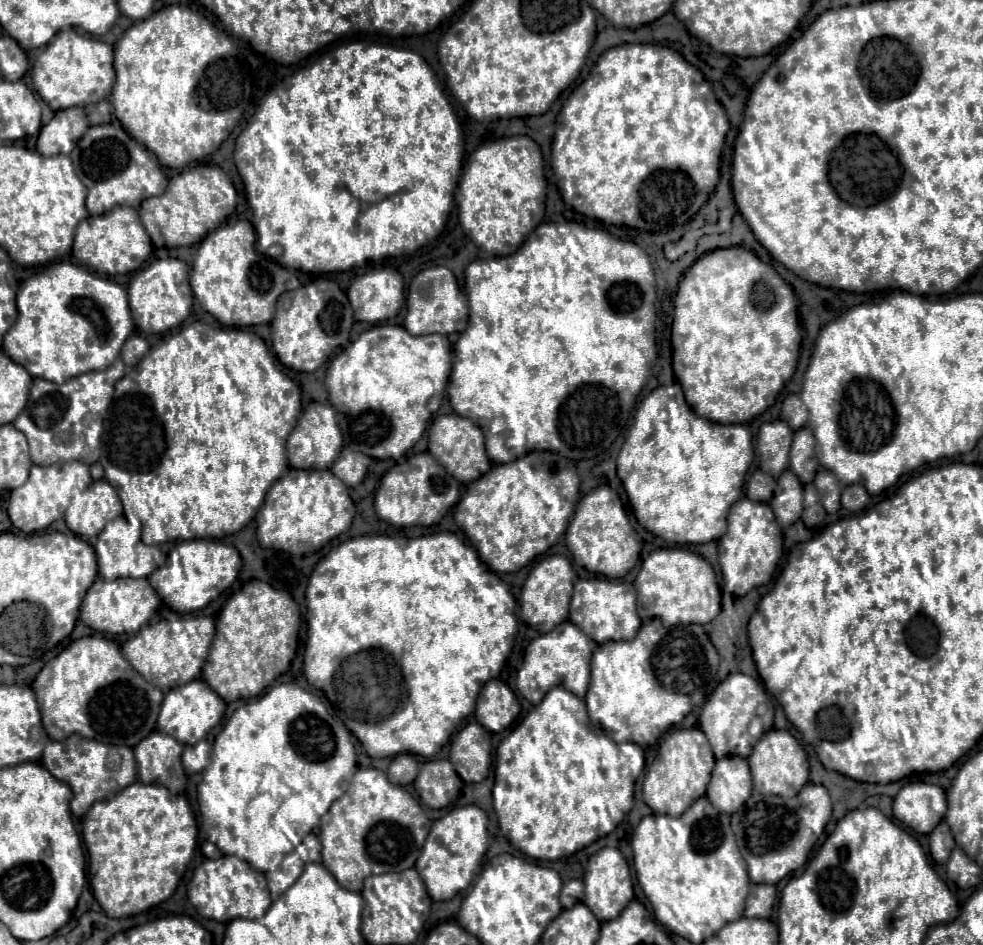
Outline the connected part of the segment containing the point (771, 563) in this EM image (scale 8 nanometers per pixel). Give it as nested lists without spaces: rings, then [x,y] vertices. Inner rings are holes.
[[[746,497],[736,501],[728,515],[728,531],[718,541],[718,563],[724,575],[724,589],[732,595],[746,595],[750,589],[766,585],[782,557],[782,531],[766,503],[754,503]],[[752,553],[752,567],[750,567]]]

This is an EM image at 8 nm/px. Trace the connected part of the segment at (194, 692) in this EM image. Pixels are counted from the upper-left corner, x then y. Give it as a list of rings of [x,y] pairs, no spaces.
[[[194,679],[190,683],[178,685],[168,691],[158,715],[158,731],[176,737],[176,741],[184,745],[194,745],[200,739],[204,739],[214,725],[220,723],[224,709],[226,703],[222,701],[222,697],[218,697],[212,689],[208,689],[208,685],[202,679]]]

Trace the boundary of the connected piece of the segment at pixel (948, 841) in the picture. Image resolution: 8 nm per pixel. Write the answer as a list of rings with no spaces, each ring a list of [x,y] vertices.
[[[942,821],[932,833],[930,833],[930,855],[936,863],[946,863],[950,853],[954,849],[954,837],[948,829],[948,825]]]

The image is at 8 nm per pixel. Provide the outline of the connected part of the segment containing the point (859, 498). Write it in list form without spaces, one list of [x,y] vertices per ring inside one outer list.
[[[848,485],[842,491],[842,507],[852,513],[858,513],[868,503],[868,499],[870,497],[862,485]]]

